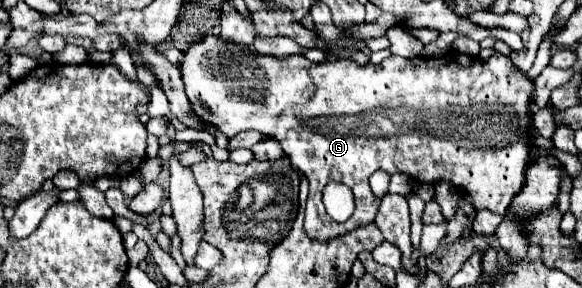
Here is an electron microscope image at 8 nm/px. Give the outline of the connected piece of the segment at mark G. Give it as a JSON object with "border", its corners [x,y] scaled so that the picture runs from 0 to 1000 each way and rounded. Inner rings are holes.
{"border":[[[352,125],[314,181],[308,243],[325,361],[345,424],[376,444],[390,479],[418,451],[442,451],[486,507],[500,569],[531,625],[524,799],[538,833],[576,826],[644,764],[655,701],[634,653],[634,611],[644,590],[662,590],[668,604],[692,597],[734,639],[771,625],[778,646],[809,674],[820,729],[840,722],[861,750],[868,750],[868,729],[902,632],[912,535],[905,479],[912,444],[909,347],[916,292],[864,188],[847,188],[837,215],[789,181],[703,208],[668,194],[651,229],[631,222],[620,236],[600,201],[538,222],[517,188],[500,201],[452,194],[442,188],[435,160],[411,160],[383,146],[376,125]],[[569,625],[589,632],[607,660],[610,736],[596,778],[576,771],[558,736],[552,660]]]}

